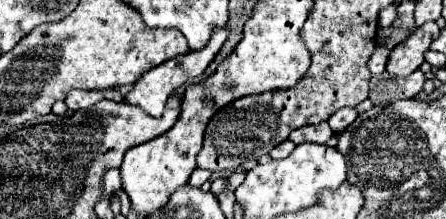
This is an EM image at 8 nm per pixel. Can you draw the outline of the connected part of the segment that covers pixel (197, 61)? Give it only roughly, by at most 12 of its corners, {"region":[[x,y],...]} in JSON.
{"region":[[215,29],[199,51],[189,51],[143,73],[125,97],[161,117],[167,97],[213,61],[229,35]]}

